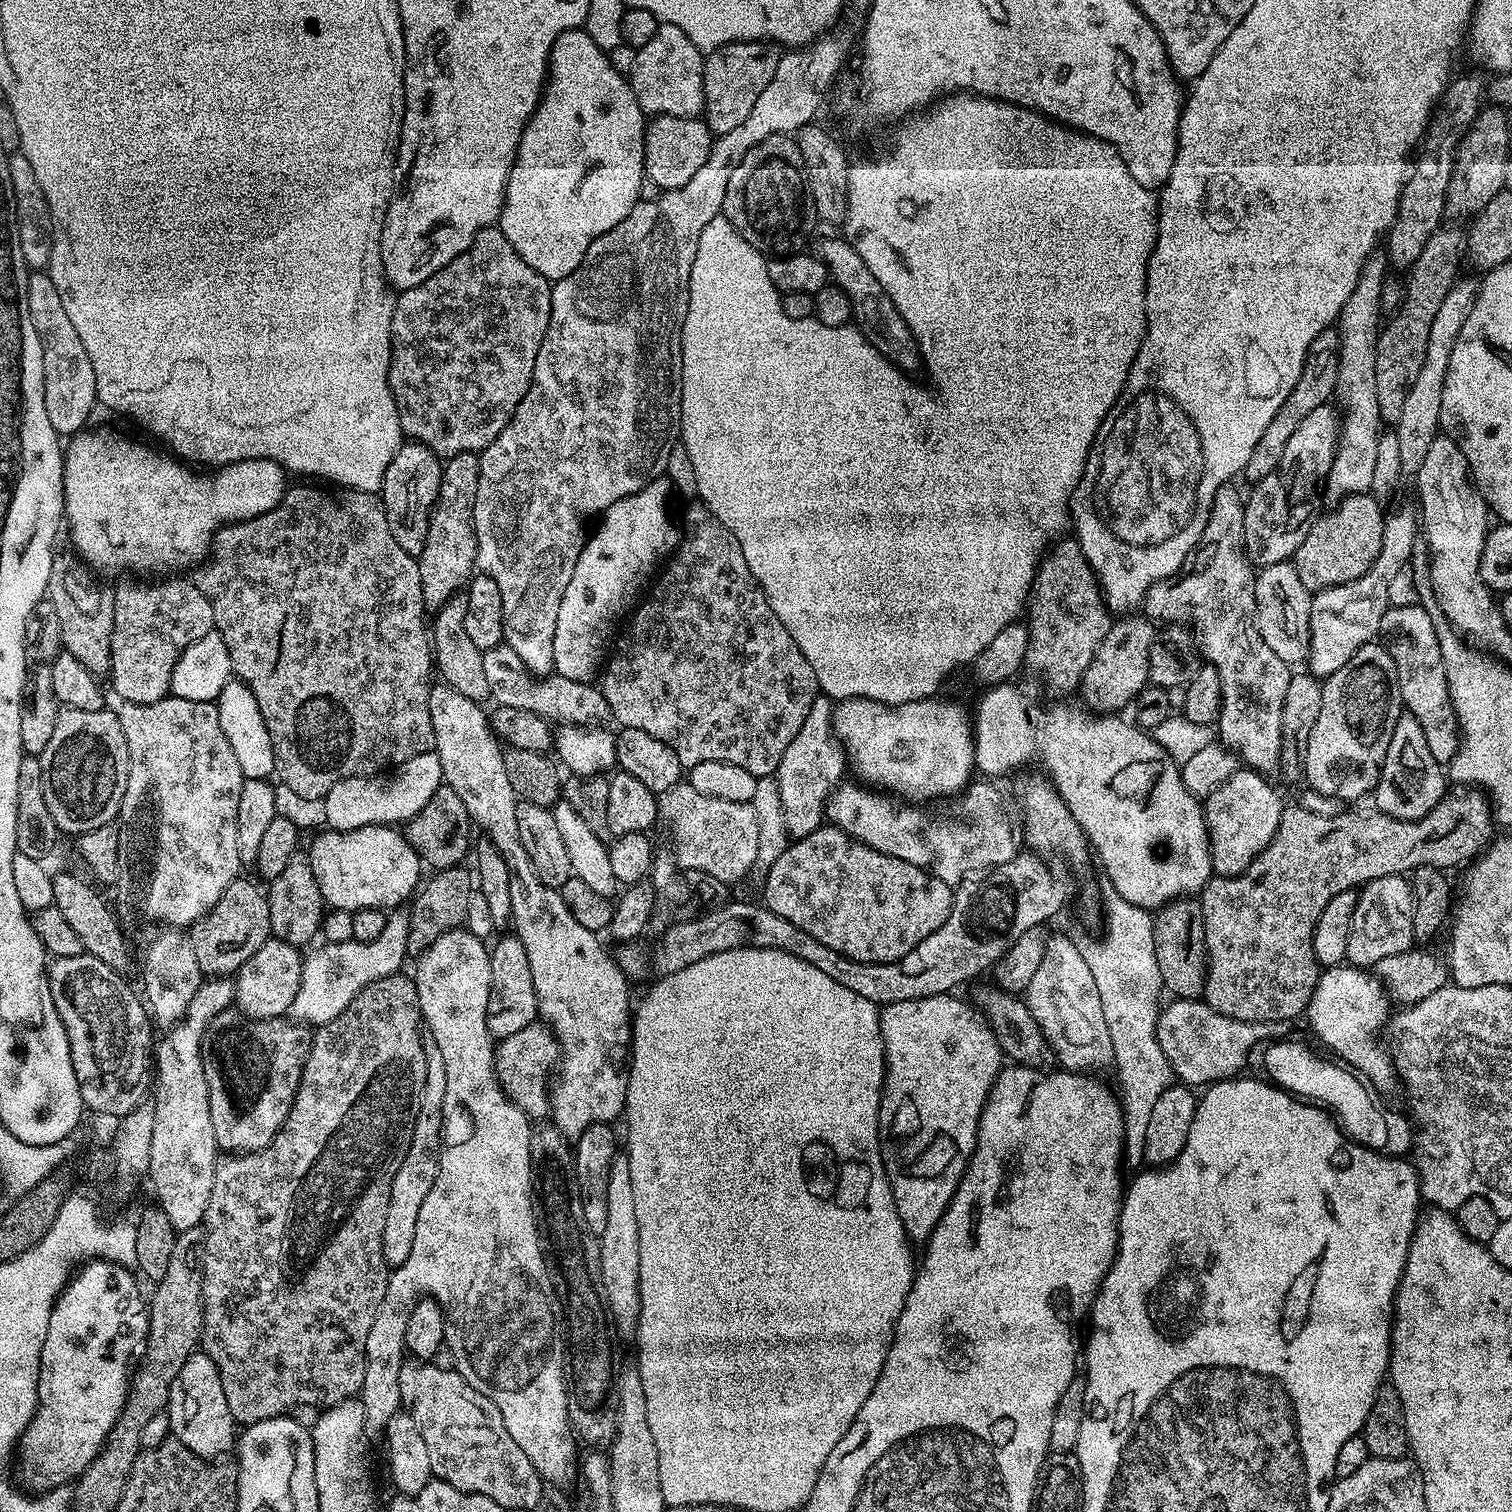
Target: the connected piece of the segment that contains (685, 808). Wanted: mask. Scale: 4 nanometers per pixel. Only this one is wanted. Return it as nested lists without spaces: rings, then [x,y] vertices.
[[[681,782],[659,793],[658,816],[672,831],[671,855],[681,869],[689,868],[700,876],[710,875],[729,886],[753,869],[758,854],[758,814],[754,814],[752,804],[706,798],[694,786]]]

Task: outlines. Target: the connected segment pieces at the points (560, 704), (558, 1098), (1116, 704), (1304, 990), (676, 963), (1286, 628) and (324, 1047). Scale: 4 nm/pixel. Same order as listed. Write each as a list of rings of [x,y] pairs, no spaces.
[[[503,642],[497,648],[483,653],[482,671],[493,705],[538,714],[553,726],[596,726],[604,722],[604,719],[609,719],[608,703],[595,683],[574,682],[570,678],[562,678],[555,674],[530,678],[518,654],[514,654],[510,646]]]
[[[436,682],[428,689],[428,705],[430,706],[430,722],[434,730],[434,750],[438,754],[438,762],[442,764],[442,774],[444,775],[444,784],[454,790],[454,794],[458,794],[458,798],[462,798],[462,806],[466,806],[468,811],[468,819],[473,825],[476,824],[481,828],[483,835],[490,842],[494,842],[494,846],[500,851],[502,858],[506,862],[506,870],[510,874],[510,906],[512,907],[512,923],[514,934],[522,942],[522,946],[526,946],[526,959],[530,962],[530,978],[534,980],[534,994],[536,995],[536,1011],[539,1019],[547,1023],[548,1027],[556,1036],[556,1041],[560,1044],[560,1062],[554,1072],[554,1079],[550,1084],[548,1093],[548,1106],[550,1109],[551,1123],[558,1129],[564,1139],[568,1142],[574,1142],[582,1134],[582,1130],[586,1130],[586,1126],[591,1124],[612,1124],[616,1119],[621,1119],[624,1111],[624,1099],[626,1098],[626,1090],[628,1089],[628,1077],[626,1075],[626,1065],[630,1060],[630,1048],[632,1042],[632,1020],[633,1015],[630,1013],[630,1004],[628,1008],[628,984],[629,977],[625,976],[620,965],[616,963],[613,955],[607,952],[600,945],[601,937],[595,932],[586,930],[586,926],[579,924],[574,918],[574,914],[570,914],[570,910],[566,910],[566,902],[562,902],[559,891],[557,889],[546,886],[541,882],[536,874],[534,874],[534,866],[530,863],[530,858],[526,855],[526,850],[522,847],[522,840],[518,838],[518,814],[516,806],[518,797],[514,786],[510,786],[510,777],[506,775],[506,762],[504,761],[504,752],[498,740],[492,735],[490,729],[490,720],[483,712],[481,705],[475,700],[462,698],[460,694],[455,692],[453,688],[449,688],[443,682]]]
[[[1128,614],[1117,620],[1120,621],[1109,627],[1096,647],[1096,653],[1082,675],[1083,703],[1100,714],[1116,714],[1121,711],[1119,708],[1127,709],[1132,699],[1149,683],[1151,646],[1158,637],[1157,630],[1152,629],[1155,628],[1153,621],[1143,615]]]
[[[1460,786],[1455,790],[1457,792],[1449,791],[1445,794],[1438,802],[1438,806],[1434,806],[1434,810],[1430,810],[1430,814],[1426,814],[1421,820],[1399,820],[1393,816],[1387,816],[1385,812],[1379,810],[1372,810],[1369,816],[1359,816],[1358,813],[1347,812],[1347,810],[1341,811],[1337,816],[1327,816],[1326,814],[1311,813],[1310,810],[1299,806],[1285,807],[1283,814],[1280,815],[1278,830],[1274,834],[1270,846],[1266,846],[1266,850],[1262,850],[1262,854],[1258,854],[1258,858],[1254,858],[1254,862],[1245,872],[1237,876],[1213,875],[1212,879],[1198,893],[1198,899],[1202,906],[1202,918],[1204,919],[1204,941],[1208,951],[1208,970],[1204,978],[1204,995],[1202,997],[1204,1003],[1209,1004],[1214,1010],[1218,1010],[1218,1014],[1226,1014],[1226,1018],[1234,1018],[1247,1024],[1276,1024],[1281,1022],[1280,1020],[1292,1020],[1295,1016],[1303,1017],[1316,985],[1320,983],[1322,971],[1322,966],[1316,960],[1312,945],[1314,926],[1318,922],[1318,918],[1322,918],[1322,910],[1326,910],[1326,902],[1330,902],[1330,898],[1334,898],[1334,894],[1351,892],[1357,886],[1367,884],[1369,880],[1377,880],[1387,876],[1404,876],[1418,867],[1449,870],[1448,868],[1454,867],[1455,864],[1462,863],[1461,865],[1463,865],[1469,857],[1479,856],[1489,841],[1493,839],[1494,809],[1487,795],[1475,786]]]
[[[999,866],[981,868],[979,872],[969,875],[955,889],[946,922],[942,922],[942,926],[938,926],[930,938],[922,938],[922,942],[918,942],[918,946],[914,946],[906,958],[895,964],[858,962],[854,958],[846,958],[838,954],[838,950],[830,950],[830,946],[818,942],[818,938],[810,938],[806,930],[798,930],[794,922],[786,922],[786,918],[774,914],[763,903],[735,900],[707,909],[697,918],[696,924],[682,920],[672,925],[658,944],[656,964],[659,971],[677,972],[704,957],[745,945],[750,948],[777,948],[810,962],[810,966],[818,966],[822,974],[834,978],[834,982],[846,986],[846,990],[862,994],[862,998],[877,1006],[942,996],[956,990],[959,984],[974,979],[979,972],[987,973],[1023,934],[1020,916],[1024,916],[1024,912],[1020,912],[1020,888],[1016,888],[1016,880],[1020,880],[1020,872],[1008,872],[1006,878]]]
[[[1295,563],[1263,565],[1256,573],[1256,603],[1254,619],[1260,637],[1290,666],[1301,665],[1308,657],[1309,648],[1309,601],[1310,593],[1298,578]]]
[[[397,974],[386,976],[378,982],[370,982],[362,991],[330,1022],[319,1025],[315,1029],[310,1054],[304,1063],[300,1085],[296,1091],[296,1100],[292,1104],[292,1109],[288,1115],[288,1121],[284,1123],[280,1133],[268,1143],[267,1148],[261,1152],[245,1152],[243,1154],[232,1154],[227,1158],[221,1159],[216,1165],[214,1174],[214,1186],[210,1190],[210,1202],[206,1202],[206,1214],[204,1215],[204,1251],[202,1256],[202,1267],[204,1277],[202,1278],[202,1302],[204,1303],[204,1332],[200,1335],[202,1350],[218,1366],[220,1376],[223,1378],[222,1390],[226,1390],[226,1402],[230,1406],[230,1414],[242,1426],[247,1426],[259,1420],[269,1420],[275,1416],[283,1416],[291,1413],[294,1406],[299,1403],[308,1403],[317,1406],[341,1404],[344,1400],[359,1397],[360,1387],[364,1381],[364,1351],[366,1350],[366,1334],[370,1334],[370,1326],[374,1326],[374,1318],[382,1306],[382,1298],[386,1298],[386,1286],[390,1269],[386,1258],[382,1254],[382,1229],[386,1226],[386,1209],[390,1207],[390,1186],[394,1182],[394,1174],[398,1174],[398,1166],[402,1166],[402,1158],[406,1158],[406,1150],[410,1150],[410,1138],[414,1130],[416,1115],[420,1109],[420,1095],[422,1086],[426,1082],[426,1050],[422,1046],[422,1017],[420,1015],[420,1003],[416,993],[416,981],[411,975]]]

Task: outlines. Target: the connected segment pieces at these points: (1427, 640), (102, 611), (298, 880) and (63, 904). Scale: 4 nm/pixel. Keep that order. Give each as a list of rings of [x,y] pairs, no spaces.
[[[1419,603],[1396,608],[1389,606],[1382,614],[1379,635],[1390,658],[1394,658],[1403,707],[1415,718],[1418,726],[1422,726],[1430,754],[1434,754],[1442,766],[1451,764],[1454,754],[1460,748],[1460,724],[1450,702],[1440,643],[1434,622],[1430,622],[1430,614]]]
[[[57,551],[52,557],[50,582],[46,593],[54,610],[58,610],[58,623],[62,625],[63,651],[74,654],[93,676],[104,678],[110,672],[110,650],[114,630],[113,593],[100,585],[101,577],[89,568],[75,551]]]
[[[298,850],[294,853],[290,862],[286,862],[282,874],[278,874],[278,878],[274,878],[267,887],[272,936],[277,940],[285,940],[287,944],[305,946],[304,944],[309,943],[308,945],[311,945],[313,943],[311,940],[321,931],[326,905],[322,890],[314,878],[312,860],[307,851]]]
[[[58,871],[53,875],[52,882],[54,884],[53,905],[62,911],[66,922],[77,931],[78,938],[82,939],[85,953],[105,962],[116,972],[127,973],[126,970],[130,966],[130,952],[124,934],[103,898],[92,888],[94,886],[89,881],[84,882],[78,876]]]

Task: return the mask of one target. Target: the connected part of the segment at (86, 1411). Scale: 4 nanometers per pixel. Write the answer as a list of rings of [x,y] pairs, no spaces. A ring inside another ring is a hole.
[[[92,1258],[89,1259],[83,1267],[84,1266],[85,1268],[82,1269],[69,1284],[67,1281],[66,1287],[55,1297],[52,1305],[52,1321],[48,1327],[46,1342],[42,1346],[42,1354],[40,1355],[40,1377],[38,1378],[38,1394],[36,1395],[38,1407],[36,1412],[32,1415],[32,1421],[25,1426],[24,1433],[20,1435],[20,1442],[18,1445],[20,1476],[29,1484],[29,1486],[27,1485],[29,1489],[36,1488],[32,1490],[51,1490],[75,1481],[83,1474],[86,1465],[90,1463],[93,1456],[97,1456],[97,1454],[100,1453],[100,1449],[103,1448],[105,1442],[108,1441],[108,1435],[112,1427],[118,1422],[118,1418],[122,1414],[122,1406],[128,1397],[124,1367],[131,1362],[132,1355],[134,1355],[135,1352],[137,1355],[138,1349],[148,1338],[148,1309],[146,1307],[146,1296],[140,1293],[140,1288],[136,1285],[137,1277],[133,1275],[129,1269],[122,1267],[120,1264],[108,1258]]]

